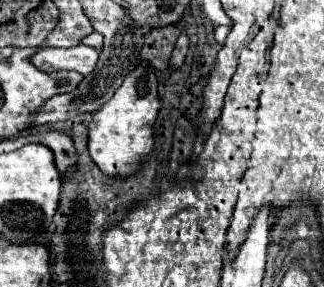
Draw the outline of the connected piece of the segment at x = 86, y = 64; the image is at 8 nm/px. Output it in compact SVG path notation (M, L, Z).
M77 45L77 47L69 47L69 49L41 49L37 55L33 55L33 65L37 65L37 69L53 73L59 69L73 69L81 75L89 75L95 69L95 61L97 61L97 53L93 47L87 45Z

